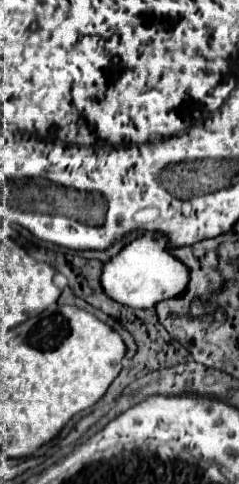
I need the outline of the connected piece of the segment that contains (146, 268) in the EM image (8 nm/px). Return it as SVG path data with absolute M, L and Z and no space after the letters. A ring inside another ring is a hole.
M142 233L126 249L122 249L120 255L104 265L100 281L106 295L114 301L134 309L154 309L156 303L180 295L186 289L188 271L154 239L152 233Z

